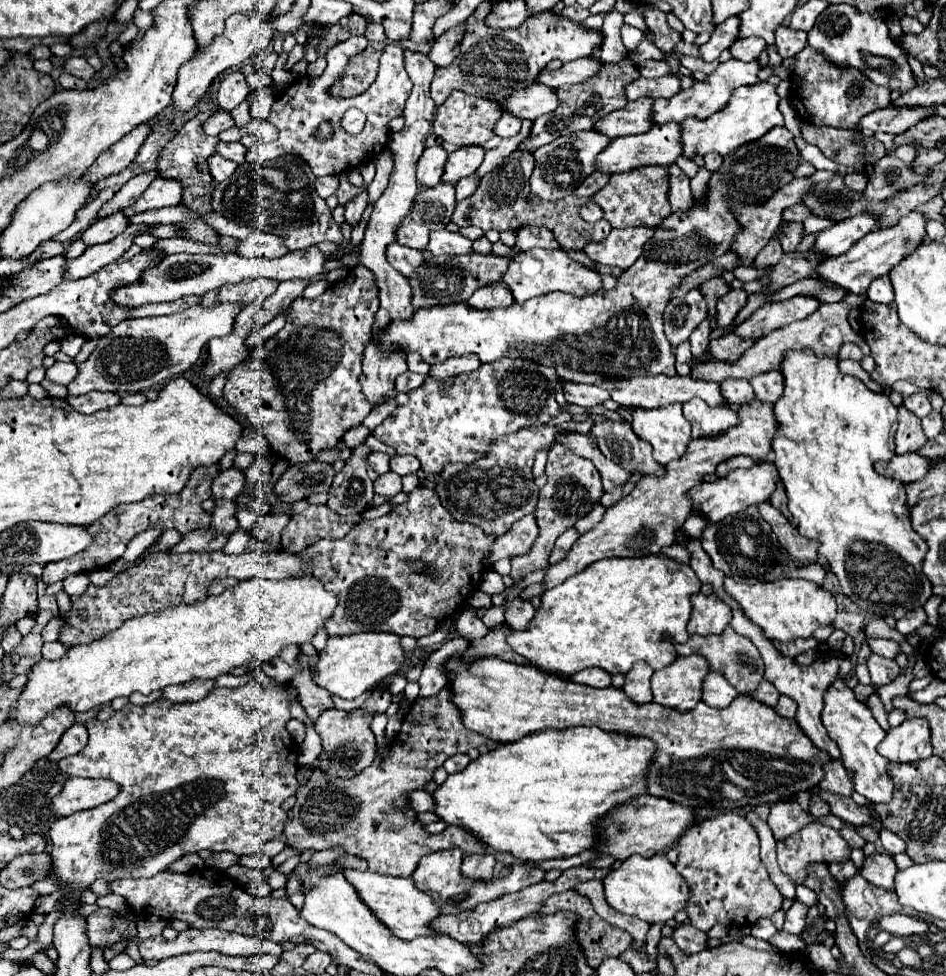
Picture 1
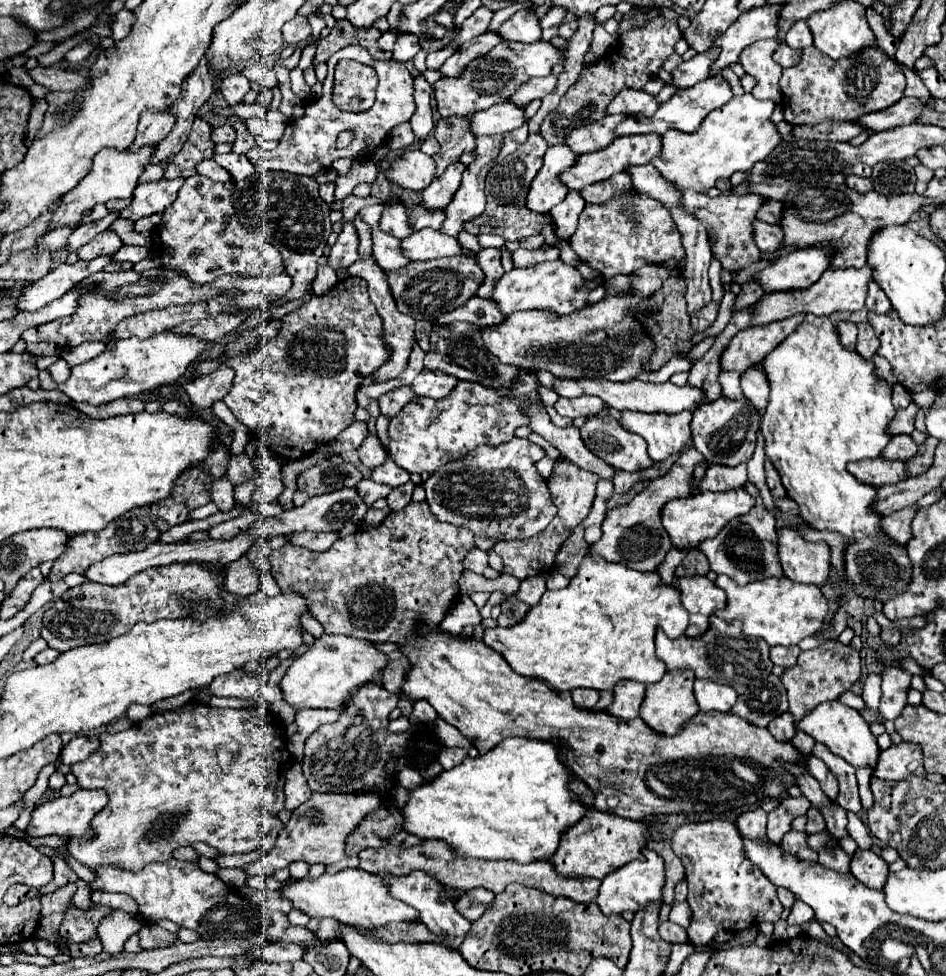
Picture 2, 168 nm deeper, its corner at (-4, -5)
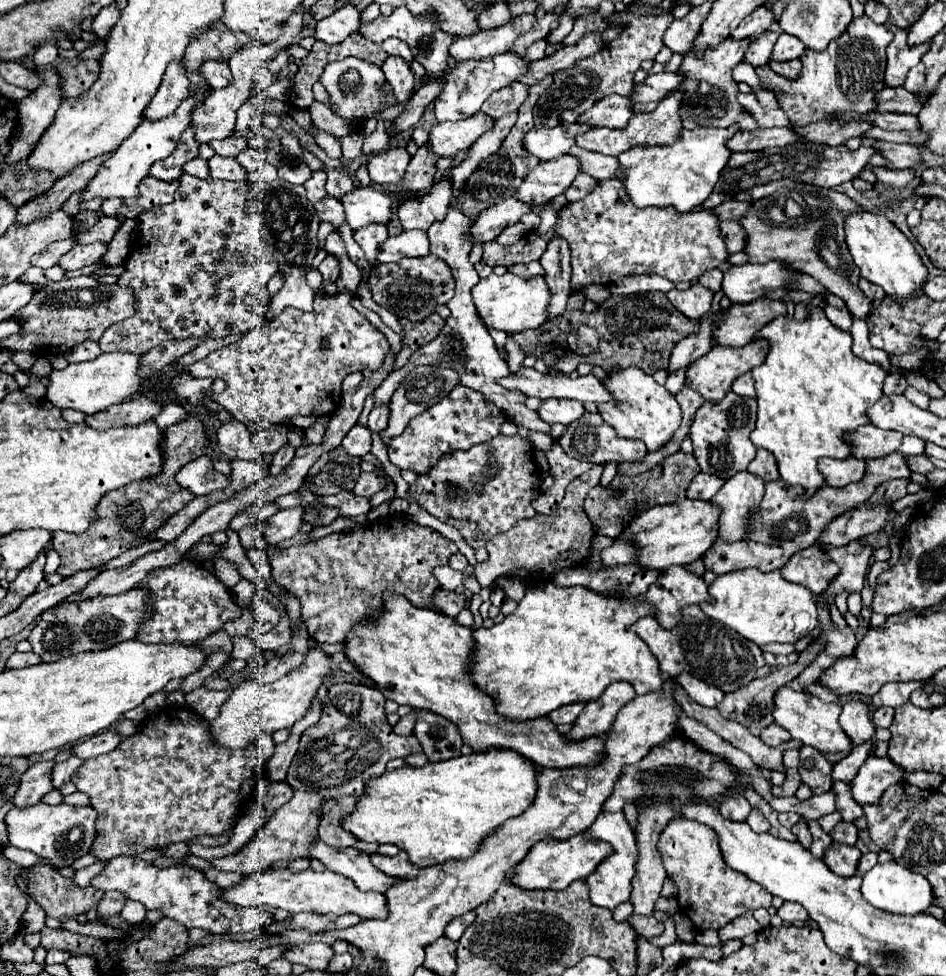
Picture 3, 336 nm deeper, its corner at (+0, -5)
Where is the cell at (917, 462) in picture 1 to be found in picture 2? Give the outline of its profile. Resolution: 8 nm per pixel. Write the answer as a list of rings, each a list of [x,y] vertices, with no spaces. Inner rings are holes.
[[[874,458],[874,460],[860,460],[860,462],[850,462],[846,470],[860,480],[862,484],[870,486],[882,486],[882,484],[894,484],[898,480],[906,478],[904,464]]]

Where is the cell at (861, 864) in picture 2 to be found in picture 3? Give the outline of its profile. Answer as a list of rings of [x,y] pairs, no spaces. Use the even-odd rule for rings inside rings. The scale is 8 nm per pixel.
[[[834,842],[826,850],[824,862],[838,876],[854,876],[856,870],[858,870],[858,860],[860,858],[862,858],[862,852],[856,846]]]

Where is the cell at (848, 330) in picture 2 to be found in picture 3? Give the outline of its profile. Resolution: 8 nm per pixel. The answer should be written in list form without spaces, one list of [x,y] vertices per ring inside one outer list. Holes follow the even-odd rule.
[[[826,306],[826,308],[824,308],[824,314],[826,314],[828,320],[830,320],[836,328],[840,328],[840,330],[848,330],[850,324],[852,324],[852,316],[850,316],[848,310],[838,310],[838,308],[834,308],[834,306]]]

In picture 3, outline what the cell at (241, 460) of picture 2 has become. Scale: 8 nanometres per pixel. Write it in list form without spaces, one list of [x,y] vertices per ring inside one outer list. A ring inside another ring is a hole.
[[[242,422],[222,424],[218,430],[218,446],[228,460],[260,460],[262,452],[252,444],[252,434]]]

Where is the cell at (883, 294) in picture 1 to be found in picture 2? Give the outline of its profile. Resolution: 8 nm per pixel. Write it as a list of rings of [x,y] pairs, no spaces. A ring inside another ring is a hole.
[[[872,280],[868,284],[868,296],[866,296],[866,308],[878,314],[886,314],[890,310],[890,300],[888,296],[882,292],[882,288],[878,288],[878,284]]]

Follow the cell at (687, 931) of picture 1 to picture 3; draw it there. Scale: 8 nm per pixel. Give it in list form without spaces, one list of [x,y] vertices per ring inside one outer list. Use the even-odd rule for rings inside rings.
[[[632,914],[632,916],[628,918],[628,924],[630,924],[632,928],[636,928],[636,930],[638,930],[642,936],[646,936],[646,938],[656,938],[656,936],[660,936],[660,934],[664,932],[664,924],[658,922],[654,916],[646,918],[646,916],[636,916],[636,914]]]

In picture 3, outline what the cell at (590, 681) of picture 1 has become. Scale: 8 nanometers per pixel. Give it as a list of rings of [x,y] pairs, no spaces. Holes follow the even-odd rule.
[[[566,704],[562,708],[556,708],[554,712],[550,712],[550,720],[554,724],[568,724],[568,722],[574,722],[578,718],[578,714],[582,712],[586,704]]]

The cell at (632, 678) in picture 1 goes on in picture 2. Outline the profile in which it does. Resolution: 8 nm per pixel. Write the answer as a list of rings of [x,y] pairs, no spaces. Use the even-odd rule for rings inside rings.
[[[620,680],[614,686],[614,700],[606,708],[610,716],[622,718],[622,720],[632,720],[638,716],[638,708],[642,704],[642,696],[646,692],[644,684],[638,684],[636,680]]]

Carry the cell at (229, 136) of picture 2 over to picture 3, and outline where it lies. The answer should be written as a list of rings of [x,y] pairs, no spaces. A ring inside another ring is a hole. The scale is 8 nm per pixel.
[[[232,134],[222,140],[210,140],[210,146],[216,150],[218,156],[236,156],[246,146],[246,138]]]

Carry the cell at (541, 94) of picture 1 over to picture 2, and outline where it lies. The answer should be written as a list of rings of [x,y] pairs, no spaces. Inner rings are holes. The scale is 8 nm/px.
[[[510,102],[496,104],[488,110],[474,112],[470,116],[470,132],[474,136],[490,136],[490,134],[506,134],[516,130],[524,122],[524,110],[514,108]]]

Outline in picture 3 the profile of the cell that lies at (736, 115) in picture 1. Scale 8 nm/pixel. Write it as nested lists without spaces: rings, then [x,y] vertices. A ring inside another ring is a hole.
[[[738,124],[730,128],[694,128],[684,130],[682,138],[666,148],[630,148],[618,156],[622,164],[618,178],[638,208],[672,204],[678,212],[688,212],[710,196],[722,168],[726,168],[732,156],[730,148],[726,148],[726,140],[736,132],[740,132]]]

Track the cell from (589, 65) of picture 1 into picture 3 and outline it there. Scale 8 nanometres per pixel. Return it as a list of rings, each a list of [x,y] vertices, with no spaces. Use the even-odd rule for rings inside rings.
[[[514,82],[508,84],[506,88],[494,92],[490,96],[490,100],[486,100],[486,104],[482,106],[482,112],[498,118],[498,116],[506,116],[506,114],[516,114],[518,108],[522,106],[522,102],[528,96],[528,86],[522,82]]]

